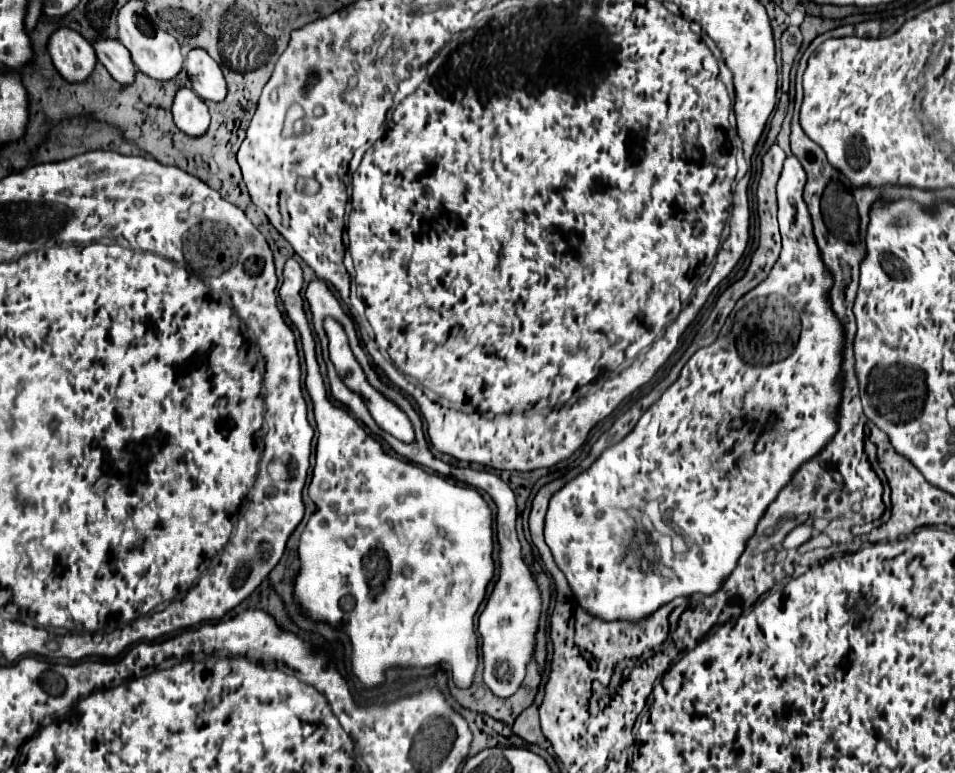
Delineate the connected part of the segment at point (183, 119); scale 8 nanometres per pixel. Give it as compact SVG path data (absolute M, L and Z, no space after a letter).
M189 87L177 89L175 101L173 101L173 119L175 119L175 125L191 137L203 135L209 127L207 105Z

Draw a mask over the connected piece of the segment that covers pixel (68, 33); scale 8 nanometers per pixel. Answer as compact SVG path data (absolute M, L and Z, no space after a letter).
M67 27L57 29L49 37L47 51L57 71L71 83L87 79L97 61L91 43L81 33Z

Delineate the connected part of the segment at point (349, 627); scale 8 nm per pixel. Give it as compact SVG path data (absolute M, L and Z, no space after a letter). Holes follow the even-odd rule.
M289 259L285 263L285 271L283 271L283 285L279 289L279 297L283 301L283 307L287 311L287 317L293 321L293 325L297 327L299 335L301 335L301 347L303 347L303 355L305 355L305 365L307 365L307 377L305 377L305 389L313 401L313 413L315 413L315 421L317 421L317 447L315 447L315 467L313 467L313 477L309 483L309 497L311 501L317 505L317 511L309 517L309 523L301 535L301 543L299 543L299 557L301 557L301 571L297 575L297 583L295 583L295 599L301 603L301 607L307 611L307 615L315 621L327 621L331 625L341 625L341 611L345 611L345 631L351 637L353 643L353 655L351 655L351 663L353 663L353 673L361 679L363 687L375 687L379 683L385 681L385 671L393 665L401 665L401 667L439 667L445 673L449 673L455 681L457 687L469 687L473 683L473 673L477 669L477 635L475 635L475 613L485 597L485 589L487 583L493 577L493 529L491 529L491 509L487 507L487 503L483 501L483 497L467 485L461 485L453 479L447 479L443 475L437 473L429 473L425 469L421 469L419 465L405 461L405 459L397 459L389 453L385 453L381 449L381 443L375 441L345 409L339 409L333 401L329 401L321 371L319 371L319 363L317 363L317 355L315 355L315 337L313 337L313 329L307 321L305 309L303 309L303 297L301 297L301 287L303 287L303 275L301 275L301 267L295 259ZM331 497L367 497L367 501L331 501ZM345 599L351 599L351 609L345 609Z

